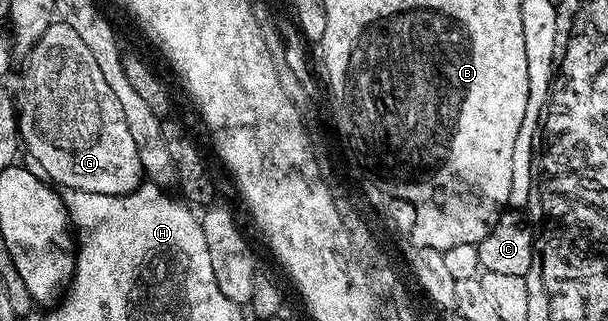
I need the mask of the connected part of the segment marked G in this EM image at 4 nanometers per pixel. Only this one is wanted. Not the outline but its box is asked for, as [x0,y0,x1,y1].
[18,21,144,194]

